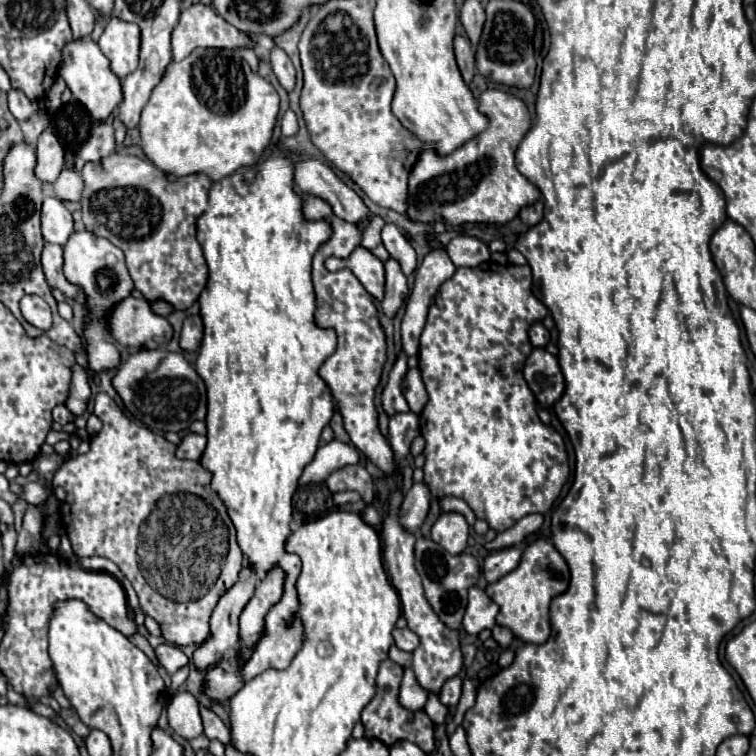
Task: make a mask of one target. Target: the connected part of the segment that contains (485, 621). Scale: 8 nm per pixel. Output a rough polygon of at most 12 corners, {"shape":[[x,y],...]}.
{"shape":[[469,589],[463,627],[469,635],[493,629],[497,603],[483,589]]}

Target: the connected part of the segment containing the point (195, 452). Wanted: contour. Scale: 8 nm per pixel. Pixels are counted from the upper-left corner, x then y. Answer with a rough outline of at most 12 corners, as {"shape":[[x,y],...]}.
{"shape":[[187,433],[177,447],[179,459],[201,457],[207,437]]}

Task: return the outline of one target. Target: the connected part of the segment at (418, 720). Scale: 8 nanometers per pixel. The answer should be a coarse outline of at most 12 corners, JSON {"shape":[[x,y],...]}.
{"shape":[[385,659],[361,713],[365,737],[435,749],[425,711],[397,703],[403,667]]}

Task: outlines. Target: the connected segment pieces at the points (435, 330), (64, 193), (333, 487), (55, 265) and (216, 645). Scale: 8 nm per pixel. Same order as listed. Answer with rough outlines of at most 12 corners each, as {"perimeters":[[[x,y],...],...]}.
{"perimeters":[[[529,265],[459,267],[419,371],[425,483],[505,531],[569,477],[523,363]],[[63,169],[53,189],[59,199],[77,203],[81,173]],[[363,463],[327,477],[333,493],[357,491],[373,501],[373,479]],[[45,243],[41,263],[49,285],[89,311],[81,289],[65,279],[61,245]],[[255,571],[219,599],[211,633],[193,653],[197,671],[207,671],[239,645],[239,615],[253,597]]]}

